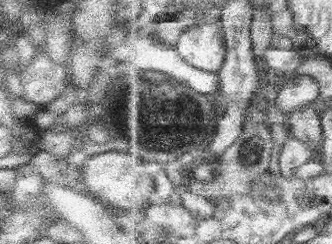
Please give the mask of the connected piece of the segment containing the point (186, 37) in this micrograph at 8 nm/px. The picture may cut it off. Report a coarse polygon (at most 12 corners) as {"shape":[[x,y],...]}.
{"shape":[[220,22],[190,26],[175,47],[218,73],[228,44]]}

